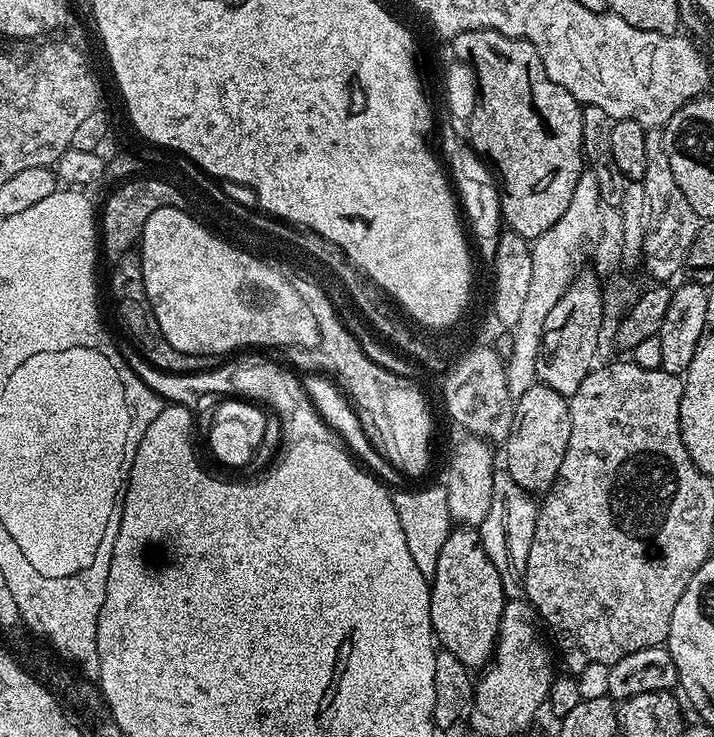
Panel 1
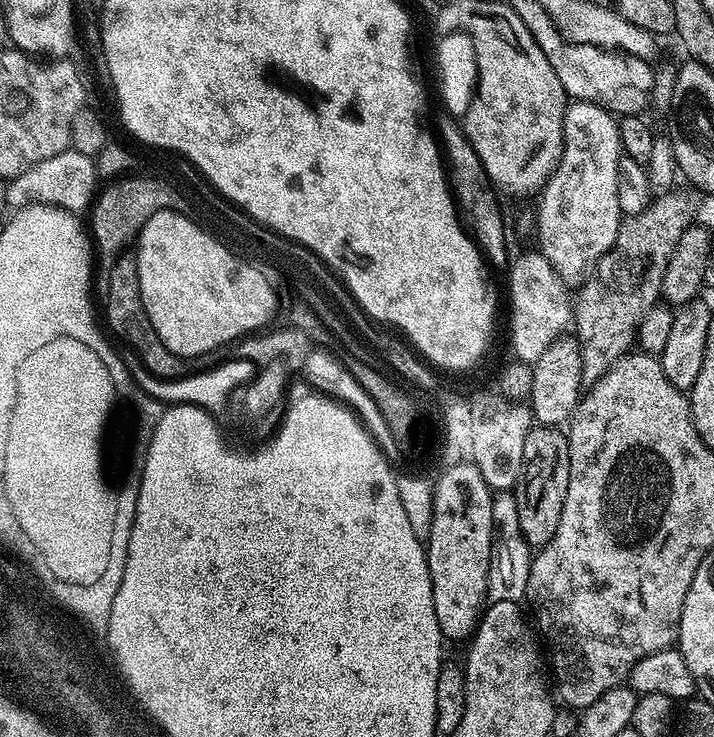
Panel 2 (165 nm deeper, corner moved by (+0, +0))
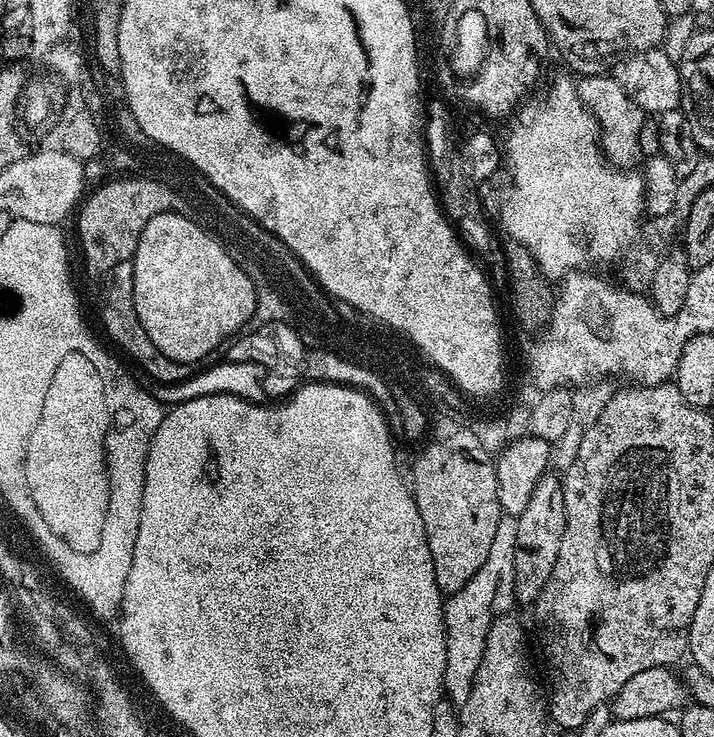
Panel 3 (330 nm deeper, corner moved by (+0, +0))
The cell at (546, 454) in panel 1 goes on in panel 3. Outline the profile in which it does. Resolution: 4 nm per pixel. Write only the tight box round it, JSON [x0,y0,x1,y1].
[514,474,566,605]

